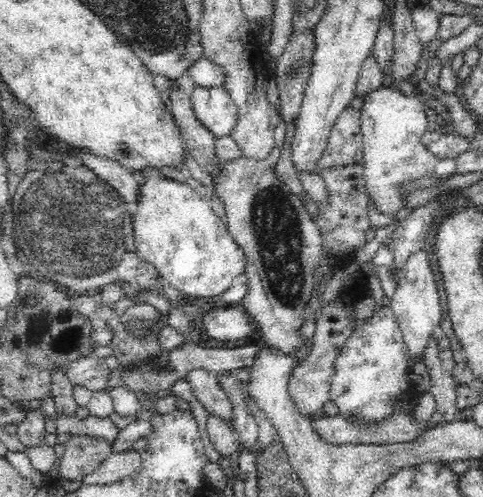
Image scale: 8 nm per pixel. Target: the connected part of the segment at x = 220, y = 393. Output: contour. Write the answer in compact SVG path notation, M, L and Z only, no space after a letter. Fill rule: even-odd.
M195 369L184 378L199 402L214 416L219 416L227 423L232 422L232 399L220 387L218 374L210 370Z

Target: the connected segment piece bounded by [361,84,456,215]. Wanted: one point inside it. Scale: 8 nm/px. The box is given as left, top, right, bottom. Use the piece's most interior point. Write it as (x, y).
(392, 123)

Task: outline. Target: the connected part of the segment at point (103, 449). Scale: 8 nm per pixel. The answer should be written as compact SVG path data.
M87 434L72 435L64 444L64 456L58 462L58 474L65 480L82 480L94 472L114 452L114 441Z

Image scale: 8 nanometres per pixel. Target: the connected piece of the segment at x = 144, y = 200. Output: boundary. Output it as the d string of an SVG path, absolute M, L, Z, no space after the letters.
M79 149L78 155L84 161L84 165L92 167L98 177L104 179L106 183L110 183L110 186L114 187L127 203L133 205L137 256L143 262L150 263L156 272L160 272L160 276L168 280L170 287L176 288L176 291L184 292L184 295L188 294L188 296L196 296L196 298L216 298L216 296L224 294L228 288L232 288L234 278L247 270L247 259L244 252L228 232L225 217L218 217L210 207L206 191L194 190L186 183L161 177L161 172L154 169L140 170L137 177L119 165L118 162L102 156L95 156L95 154L87 152L86 149Z

